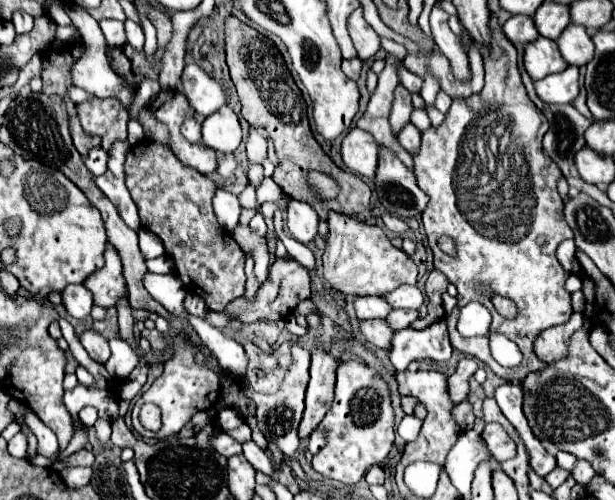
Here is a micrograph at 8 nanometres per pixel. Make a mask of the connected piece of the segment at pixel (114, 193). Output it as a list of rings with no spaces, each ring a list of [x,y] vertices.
[[[116,141],[110,151],[108,151],[108,171],[100,177],[96,177],[96,185],[100,191],[114,203],[118,209],[122,221],[134,229],[140,231],[140,219],[138,219],[138,209],[124,185],[124,162],[128,151],[130,150],[128,141]]]

